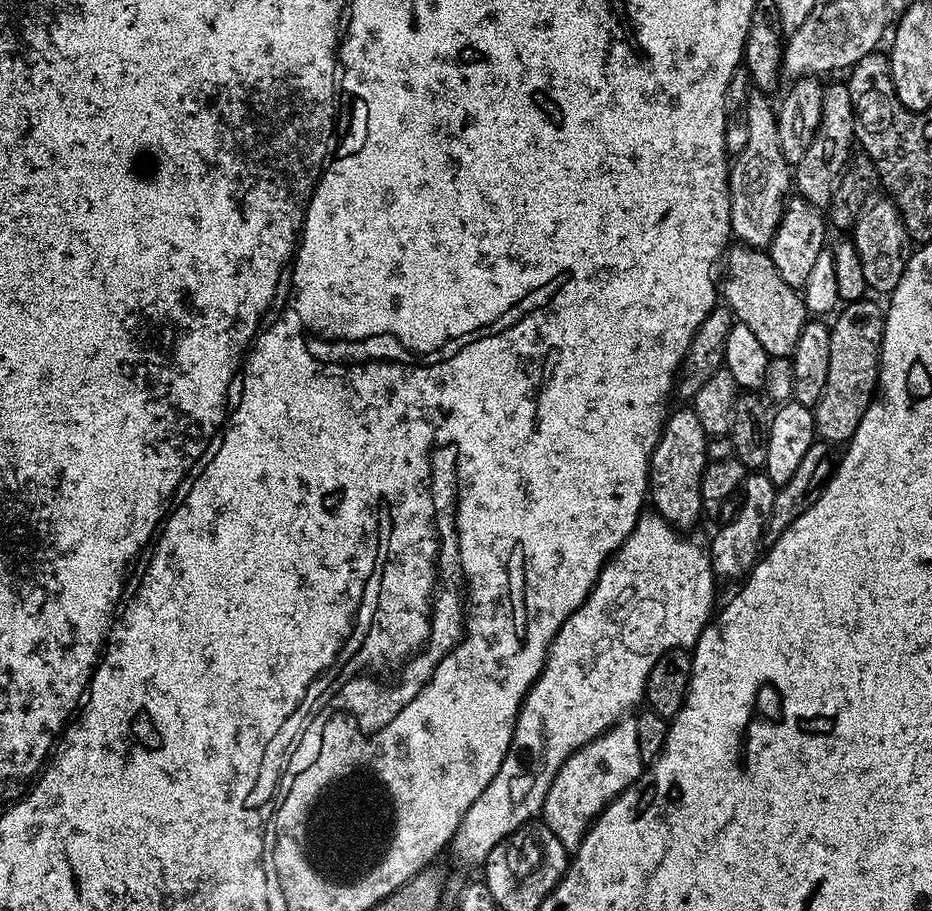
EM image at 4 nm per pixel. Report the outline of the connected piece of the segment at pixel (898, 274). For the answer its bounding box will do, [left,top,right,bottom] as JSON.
[852,191,914,295]

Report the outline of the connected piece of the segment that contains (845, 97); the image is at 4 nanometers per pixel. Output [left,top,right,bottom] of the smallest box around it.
[794,83,856,209]

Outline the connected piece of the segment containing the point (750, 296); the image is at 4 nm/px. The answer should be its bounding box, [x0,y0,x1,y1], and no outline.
[722,247,810,357]

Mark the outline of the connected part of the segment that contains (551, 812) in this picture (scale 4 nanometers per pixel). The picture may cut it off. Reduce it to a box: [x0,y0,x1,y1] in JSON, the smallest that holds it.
[542,718,646,853]

